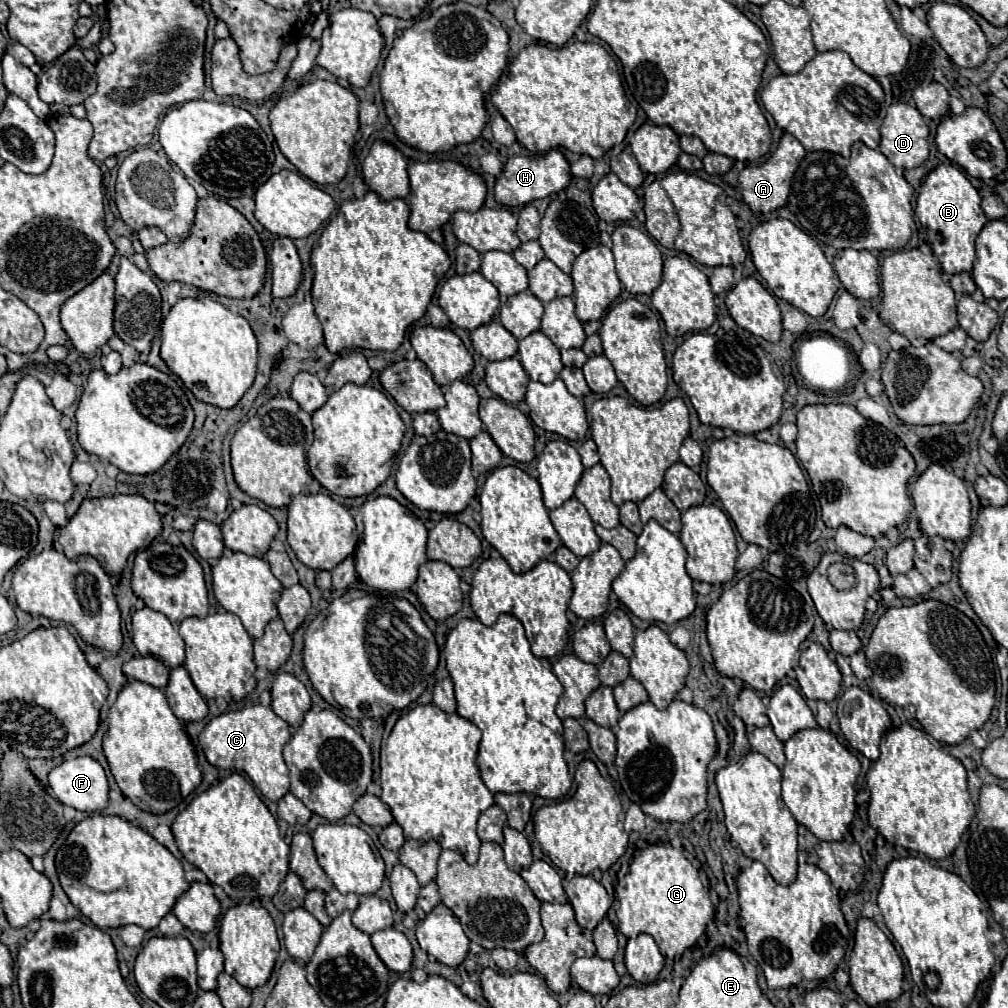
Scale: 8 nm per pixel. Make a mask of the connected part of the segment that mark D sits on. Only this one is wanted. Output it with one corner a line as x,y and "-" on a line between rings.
893,103
887,109
887,115
881,123
881,143
879,151
897,167
897,169
915,169
929,157
929,127
923,115
909,103

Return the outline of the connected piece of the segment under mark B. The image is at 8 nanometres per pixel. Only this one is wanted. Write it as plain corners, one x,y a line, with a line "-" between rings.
955,165
935,167
927,175
917,195
915,215
919,217
921,225
927,227
927,241
931,245
931,251
947,275
973,271
975,237
987,223
987,217
979,203
981,203
981,197
977,189
969,183
969,179

